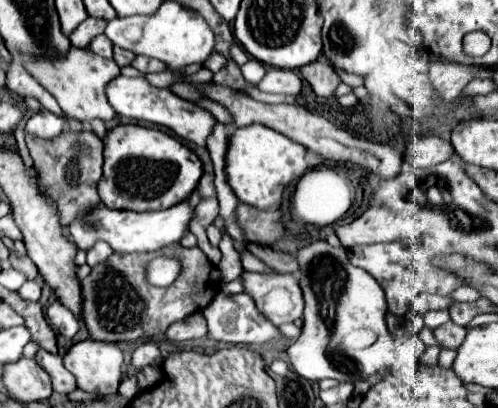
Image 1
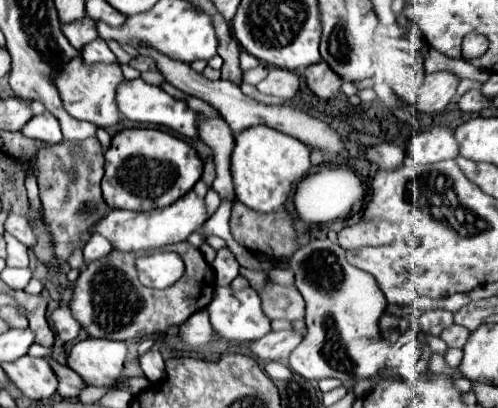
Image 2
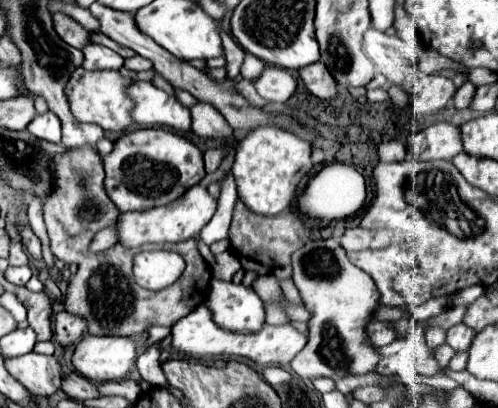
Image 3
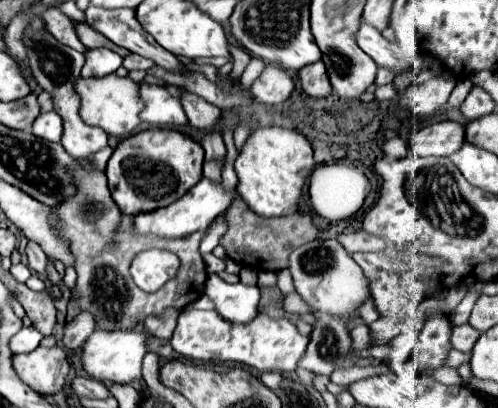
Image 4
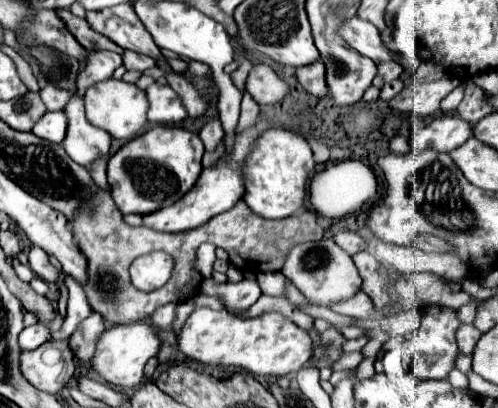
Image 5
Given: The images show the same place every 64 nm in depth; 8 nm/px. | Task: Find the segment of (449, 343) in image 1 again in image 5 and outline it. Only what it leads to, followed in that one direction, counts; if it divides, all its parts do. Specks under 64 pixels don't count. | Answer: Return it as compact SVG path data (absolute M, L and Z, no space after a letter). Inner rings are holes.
M462 324L458 328L458 332L456 332L456 342L458 342L460 352L466 354L466 356L470 356L472 350L474 350L474 346L476 346L476 342L480 340L480 336L482 336L482 332L478 328L474 328L472 324Z

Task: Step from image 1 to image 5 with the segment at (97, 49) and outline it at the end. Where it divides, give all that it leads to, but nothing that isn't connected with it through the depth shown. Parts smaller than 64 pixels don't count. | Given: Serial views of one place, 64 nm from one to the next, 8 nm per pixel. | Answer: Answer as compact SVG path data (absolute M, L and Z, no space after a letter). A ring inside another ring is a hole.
M96 50L96 56L92 56L92 60L88 60L88 68L78 76L78 96L84 98L86 90L102 80L108 80L112 76L112 72L122 64L122 56L116 52L108 52L108 50Z

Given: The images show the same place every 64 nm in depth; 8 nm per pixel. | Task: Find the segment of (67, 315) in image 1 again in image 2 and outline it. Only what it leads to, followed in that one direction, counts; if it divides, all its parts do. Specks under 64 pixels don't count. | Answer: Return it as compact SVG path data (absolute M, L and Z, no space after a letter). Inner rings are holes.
M58 306L52 312L52 324L54 324L54 332L60 340L74 340L82 330L78 320L68 312L68 306Z

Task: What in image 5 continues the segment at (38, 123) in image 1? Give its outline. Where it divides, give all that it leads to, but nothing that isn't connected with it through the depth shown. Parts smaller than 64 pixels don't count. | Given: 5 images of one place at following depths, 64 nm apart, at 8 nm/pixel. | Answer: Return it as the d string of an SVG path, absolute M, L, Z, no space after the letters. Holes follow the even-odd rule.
M58 110L58 112L46 112L40 118L40 122L36 122L32 132L42 140L60 144L66 138L66 128L68 128L68 116L62 110Z

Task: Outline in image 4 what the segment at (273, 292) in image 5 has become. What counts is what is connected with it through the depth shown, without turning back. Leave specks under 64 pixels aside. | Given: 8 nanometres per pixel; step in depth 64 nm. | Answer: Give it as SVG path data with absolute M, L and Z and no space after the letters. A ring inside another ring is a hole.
M258 272L258 286L260 288L276 288L276 282L278 282L278 276L276 272Z

